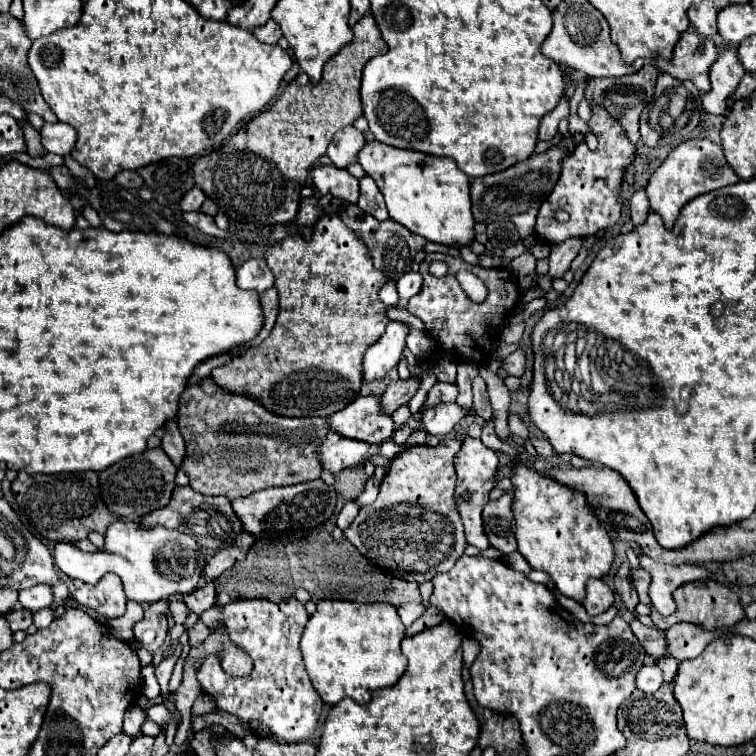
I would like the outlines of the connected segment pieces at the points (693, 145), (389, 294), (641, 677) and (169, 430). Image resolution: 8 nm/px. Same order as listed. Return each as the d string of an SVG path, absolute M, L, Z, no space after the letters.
M687 139L683 143L679 143L669 155L667 159L657 167L657 171L651 175L649 183L647 183L647 195L649 195L649 203L651 209L661 215L663 223L671 229L671 225L675 223L681 207L691 201L693 197L719 189L719 187L727 187L737 183L739 177L733 173L733 169L729 169L723 149L721 145L709 141L709 139Z
M388 279L386 284L378 292L379 299L385 303L385 305L390 307L399 307L399 297L396 289L396 282L392 279Z
M643 665L639 669L635 681L637 681L637 689L641 689L647 695L651 695L651 693L655 693L661 687L663 675L661 675L659 667L655 667L655 665Z
M177 417L169 419L165 425L163 425L163 437L161 437L161 447L163 451L169 455L169 459L179 465L183 455L185 455L185 441L179 433L179 425L177 425Z

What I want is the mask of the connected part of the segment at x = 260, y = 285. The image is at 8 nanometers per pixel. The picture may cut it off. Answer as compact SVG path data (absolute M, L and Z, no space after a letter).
M263 257L249 259L237 269L237 285L241 289L253 289L257 293L263 293L273 287L273 273L271 269L267 269Z

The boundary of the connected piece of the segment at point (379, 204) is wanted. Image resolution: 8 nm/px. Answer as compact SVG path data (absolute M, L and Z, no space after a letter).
M365 175L359 183L361 183L361 195L359 195L357 205L359 205L365 213L371 213L377 221L389 219L389 213L387 213L385 201L383 201L383 195L381 195L379 187L375 185L375 181L371 181L371 177Z

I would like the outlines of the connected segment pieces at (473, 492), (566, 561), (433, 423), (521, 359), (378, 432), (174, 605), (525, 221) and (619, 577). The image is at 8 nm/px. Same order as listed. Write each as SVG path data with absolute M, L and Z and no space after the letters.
M465 437L461 451L455 457L455 469L457 469L457 491L455 491L455 499L459 505L459 513L465 525L465 539L469 545L477 547L479 551L485 551L489 547L489 541L483 533L483 525L481 525L481 509L483 505L489 501L489 491L495 487L497 479L497 453L489 447L485 447L481 443L481 439L473 439L473 437Z
M523 463L513 465L513 475L509 479L515 487L511 509L517 525L515 537L519 543L519 553L533 569L547 571L553 577L555 587L565 597L581 603L587 579L605 575L613 563L609 533L593 515L587 495L579 489L559 485L559 481L545 477Z
M455 403L447 405L435 405L435 409L427 409L423 413L423 429L431 435L449 435L453 427L465 417L463 409L459 409Z
M517 349L515 353L511 353L505 361L503 361L503 369L507 371L507 375L513 377L521 377L525 371L525 353L521 349Z
M357 397L339 413L327 417L327 429L365 443L381 443L393 437L391 417L379 415L379 397Z
M169 599L169 611L171 611L171 617L173 617L175 623L185 623L187 613L189 613L187 605L179 599Z
M561 139L555 143L549 151L541 155L531 155L527 161L521 161L513 165L511 169L485 175L471 181L471 203L473 203L473 217L479 223L493 223L493 221L513 221L517 225L517 231L521 239L529 237L535 227L535 217L541 207L541 203L547 199L551 189L555 187L559 179L561 159L571 151L571 145L575 143L571 139Z
M627 565L619 567L613 583L615 583L615 591L621 595L623 603L627 605L627 609L633 611L635 605L639 603L639 599L637 599L637 593L635 593L635 587L633 587L633 581L631 581L631 571L629 571Z

